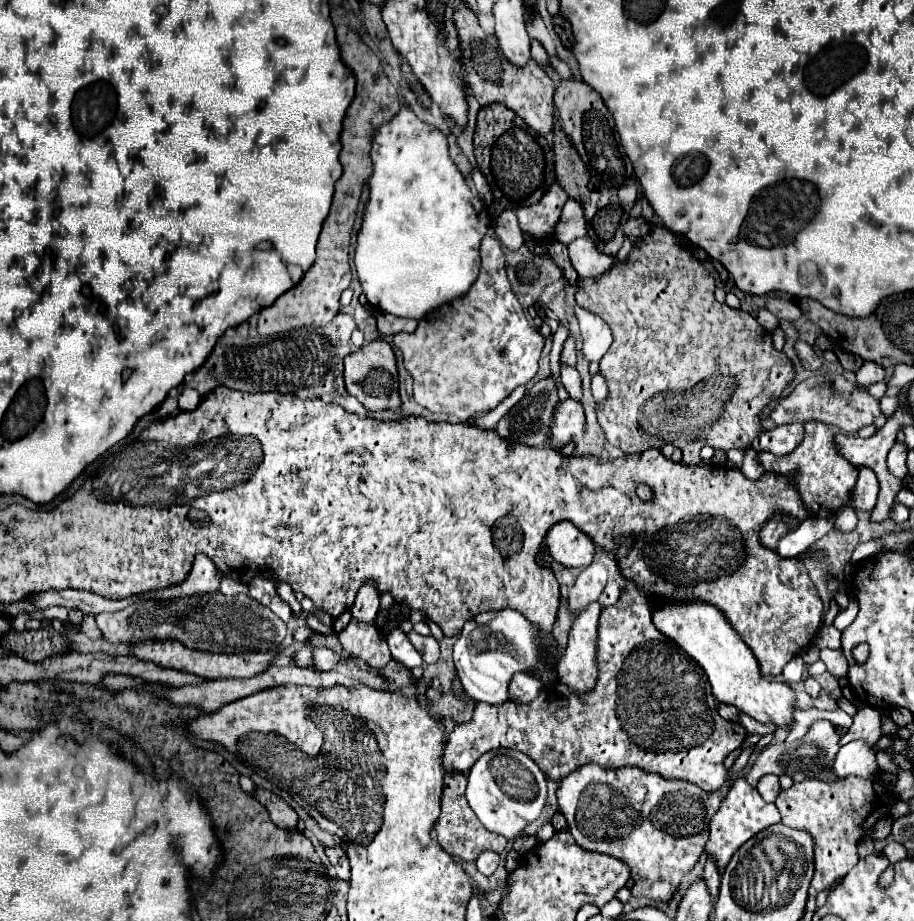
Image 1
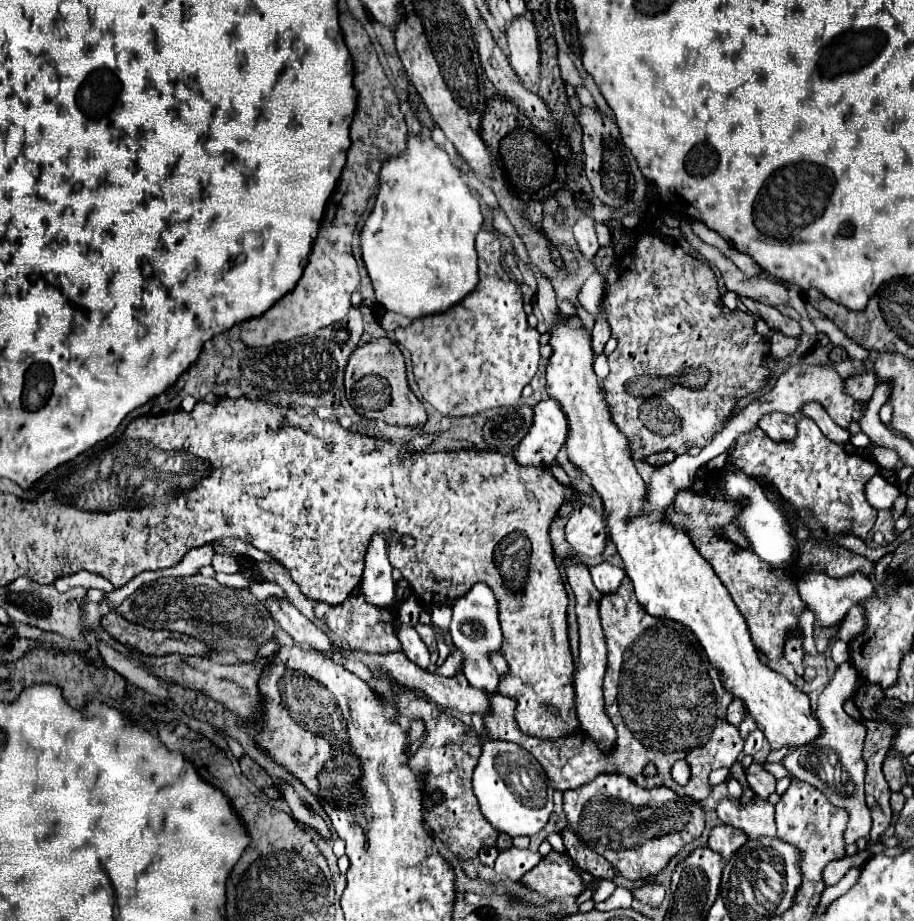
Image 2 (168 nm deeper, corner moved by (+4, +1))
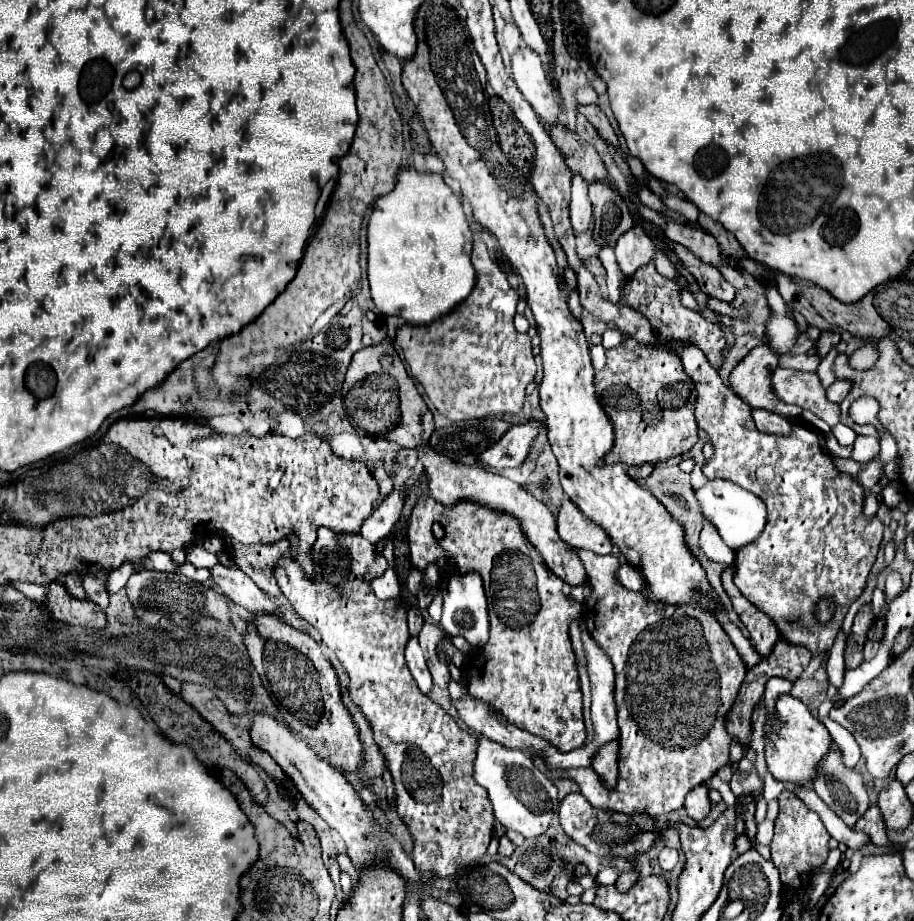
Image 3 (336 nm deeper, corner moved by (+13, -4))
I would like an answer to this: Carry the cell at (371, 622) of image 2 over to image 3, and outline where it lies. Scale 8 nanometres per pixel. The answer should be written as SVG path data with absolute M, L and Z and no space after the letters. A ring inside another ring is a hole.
M320 528L312 556L316 560L316 582L310 582L304 572L300 572L300 568L288 560L276 570L278 586L294 610L320 632L322 642L338 656L346 674L350 676L350 698L370 720L374 740L388 760L388 770L394 778L398 816L402 822L406 822L416 840L412 852L416 868L422 872L434 870L436 878L454 876L458 870L472 866L486 854L494 830L492 806L488 804L486 792L472 780L472 764L476 758L478 740L470 732L462 730L452 716L448 716L438 704L428 700L420 688L416 688L416 682L404 664L404 644L410 638L406 626L406 602L376 600L376 596L372 596L370 580L388 568L386 558L376 554L374 544L364 540L360 534L334 536L334 532Z

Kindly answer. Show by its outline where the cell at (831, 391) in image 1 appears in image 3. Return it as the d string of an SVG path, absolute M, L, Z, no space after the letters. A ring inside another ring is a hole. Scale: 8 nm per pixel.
M776 368L772 374L772 388L780 402L806 408L828 426L836 426L840 422L840 406L826 398L826 390L818 374Z

